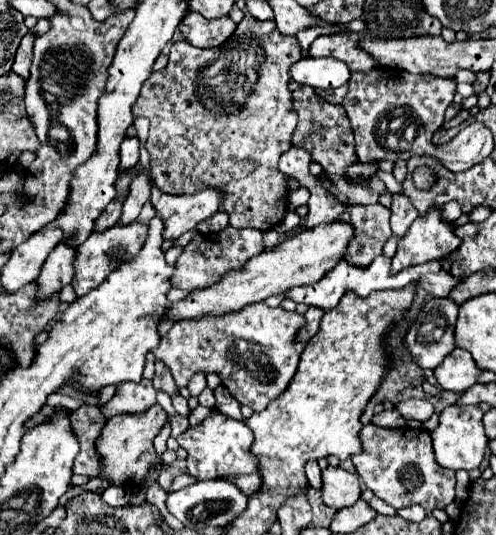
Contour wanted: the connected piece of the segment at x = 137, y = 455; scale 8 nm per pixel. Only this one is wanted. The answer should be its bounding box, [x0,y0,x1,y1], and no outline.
[97,405,167,485]

